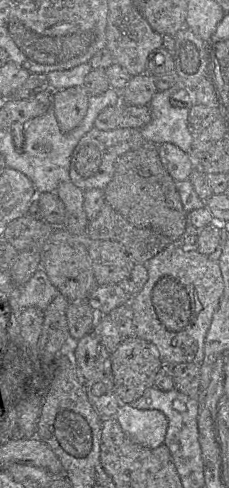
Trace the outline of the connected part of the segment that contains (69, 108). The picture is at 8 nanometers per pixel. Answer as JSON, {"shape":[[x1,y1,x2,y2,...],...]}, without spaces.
{"shape":[[83,87,54,92,52,107,62,132,70,132,81,123,88,109,89,98]]}

